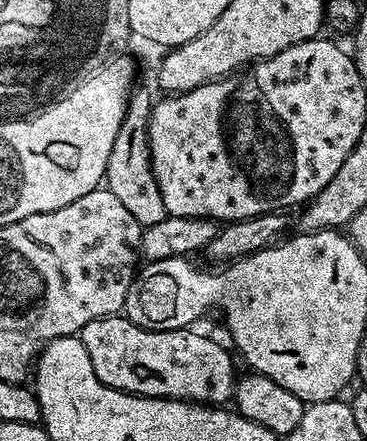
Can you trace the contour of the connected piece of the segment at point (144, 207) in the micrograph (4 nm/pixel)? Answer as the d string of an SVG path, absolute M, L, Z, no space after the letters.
M140 89L133 90L128 96L128 108L118 135L114 137L114 149L110 149L110 161L104 174L106 190L122 201L122 206L130 213L130 217L134 217L134 221L140 223L141 228L158 225L158 221L169 215L162 201L162 191L158 189L158 181L152 172L152 155L148 152L148 119L152 115L153 106L154 99Z

